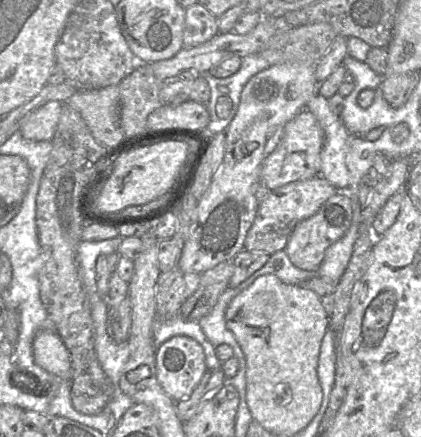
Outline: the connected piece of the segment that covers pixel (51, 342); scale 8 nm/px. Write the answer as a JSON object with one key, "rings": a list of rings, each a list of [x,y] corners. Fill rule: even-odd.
{"rings":[[[40,330],[32,343],[37,365],[51,374],[72,381],[71,356],[56,331]]]}

